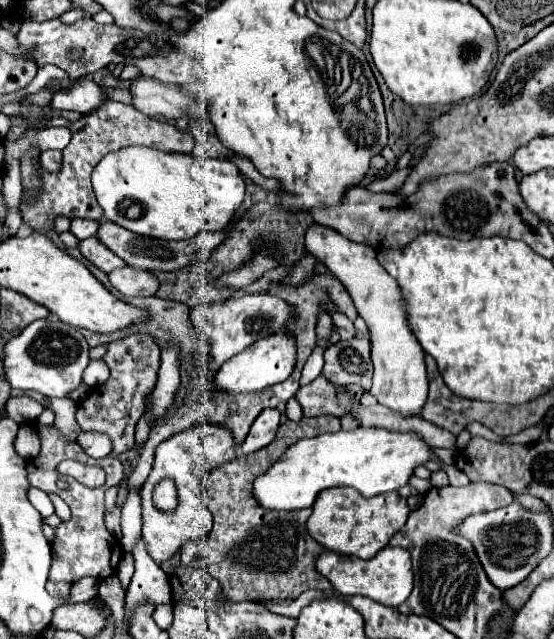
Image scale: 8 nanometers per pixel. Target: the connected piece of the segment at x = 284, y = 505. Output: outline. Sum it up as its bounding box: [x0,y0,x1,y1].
[254,428,434,510]

